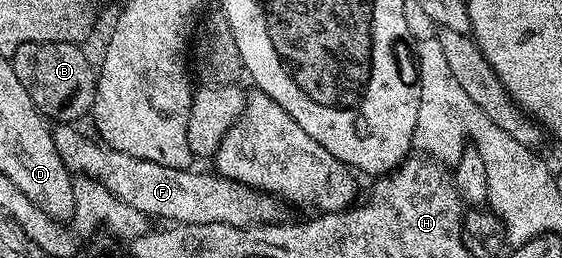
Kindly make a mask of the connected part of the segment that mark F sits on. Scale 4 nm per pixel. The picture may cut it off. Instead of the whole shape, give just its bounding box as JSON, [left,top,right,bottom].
[53,123,282,229]

